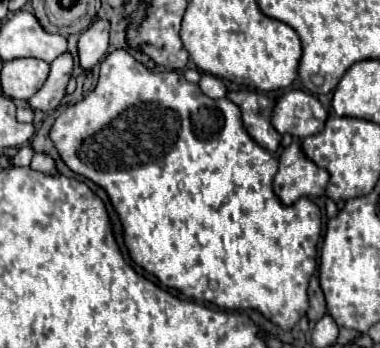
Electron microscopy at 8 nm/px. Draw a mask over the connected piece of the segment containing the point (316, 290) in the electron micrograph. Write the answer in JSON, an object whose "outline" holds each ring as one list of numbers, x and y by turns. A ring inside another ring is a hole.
{"outline":[[314,276,310,280,310,288,308,288,308,296,310,296,310,308,308,308,308,318,310,320,320,320,328,310,326,310,326,300,324,300,324,292,318,284,318,278]]}

